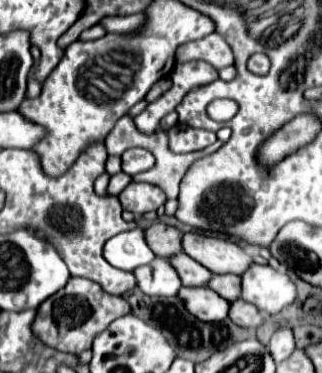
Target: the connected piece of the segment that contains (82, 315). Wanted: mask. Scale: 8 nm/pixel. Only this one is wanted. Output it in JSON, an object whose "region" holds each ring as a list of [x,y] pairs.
{"region":[[[69,278],[67,286],[49,296],[39,308],[33,322],[33,332],[51,348],[69,354],[81,354],[91,348],[91,342],[101,334],[107,324],[131,312],[131,306],[121,296],[109,296],[99,284],[87,278]]]}

